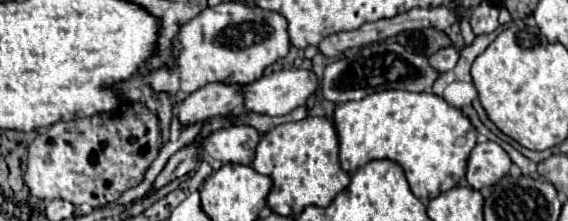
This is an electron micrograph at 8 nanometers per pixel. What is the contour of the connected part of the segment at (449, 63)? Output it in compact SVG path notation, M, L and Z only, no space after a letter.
M448 46L448 48L442 48L442 50L438 50L436 54L432 54L432 56L430 56L430 64L432 64L436 70L448 72L448 70L452 70L452 68L456 66L458 58L460 58L458 50L456 50L454 46Z

